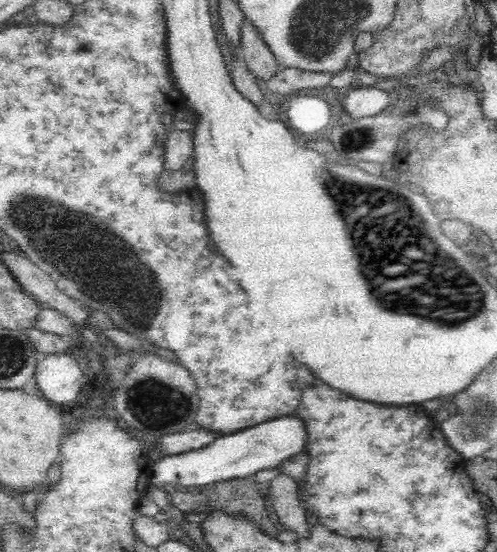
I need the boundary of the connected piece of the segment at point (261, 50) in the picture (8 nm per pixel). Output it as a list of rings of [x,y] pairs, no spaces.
[[[244,17],[239,45],[242,47],[244,60],[256,79],[268,82],[281,71],[273,52],[260,37],[257,28]]]

